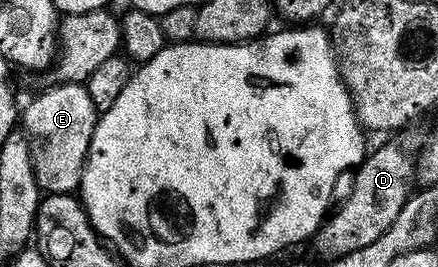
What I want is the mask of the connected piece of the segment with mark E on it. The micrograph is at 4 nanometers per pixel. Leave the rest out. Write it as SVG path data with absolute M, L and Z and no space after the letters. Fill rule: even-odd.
M58 82L38 94L26 110L21 111L20 126L30 139L32 168L39 191L46 194L68 194L79 189L82 169L86 167L88 148L99 111L92 104L85 85L77 82Z

